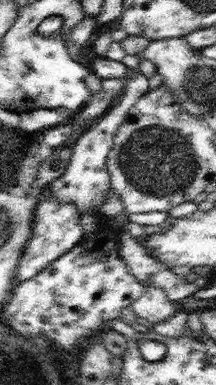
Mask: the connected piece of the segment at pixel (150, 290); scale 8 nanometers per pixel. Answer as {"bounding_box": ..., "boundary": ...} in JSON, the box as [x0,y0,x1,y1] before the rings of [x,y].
{"bounding_box":[130,282,178,324],"boundary":[[[142,282],[142,284],[144,284],[142,294],[130,304],[136,316],[144,318],[150,324],[156,324],[178,310],[178,306],[172,304],[172,300],[168,300],[168,294],[160,286],[156,286],[154,282]]]}

